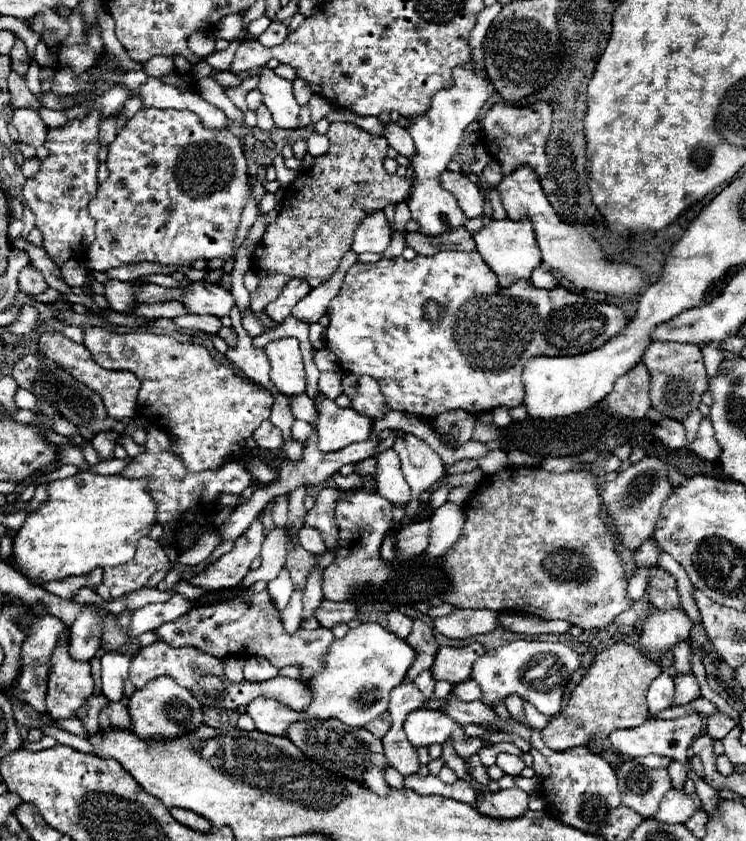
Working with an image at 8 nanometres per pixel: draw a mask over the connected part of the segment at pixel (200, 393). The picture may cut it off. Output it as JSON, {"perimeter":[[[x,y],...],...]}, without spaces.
{"perimeter":[[[101,326],[83,328],[83,340],[99,366],[127,370],[141,380],[137,414],[173,436],[173,452],[183,458],[189,472],[217,468],[228,458],[239,456],[253,481],[267,484],[275,480],[273,466],[249,456],[248,450],[239,445],[269,418],[273,398],[241,380],[229,366],[213,358],[207,348],[151,332],[115,334]]]}

